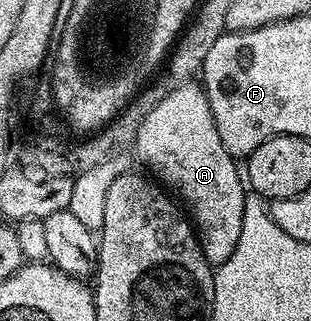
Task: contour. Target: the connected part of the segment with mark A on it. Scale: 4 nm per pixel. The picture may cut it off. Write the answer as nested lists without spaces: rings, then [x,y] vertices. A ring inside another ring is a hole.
[[[194,81],[179,83],[169,90],[148,117],[144,117],[144,125],[140,125],[136,133],[133,150],[138,151],[143,165],[147,167],[145,170],[188,208],[206,260],[212,265],[221,265],[232,257],[236,241],[240,241],[248,187],[239,164],[238,167],[234,164],[237,163],[235,156],[224,149],[220,133],[216,133],[216,121],[205,90]]]

